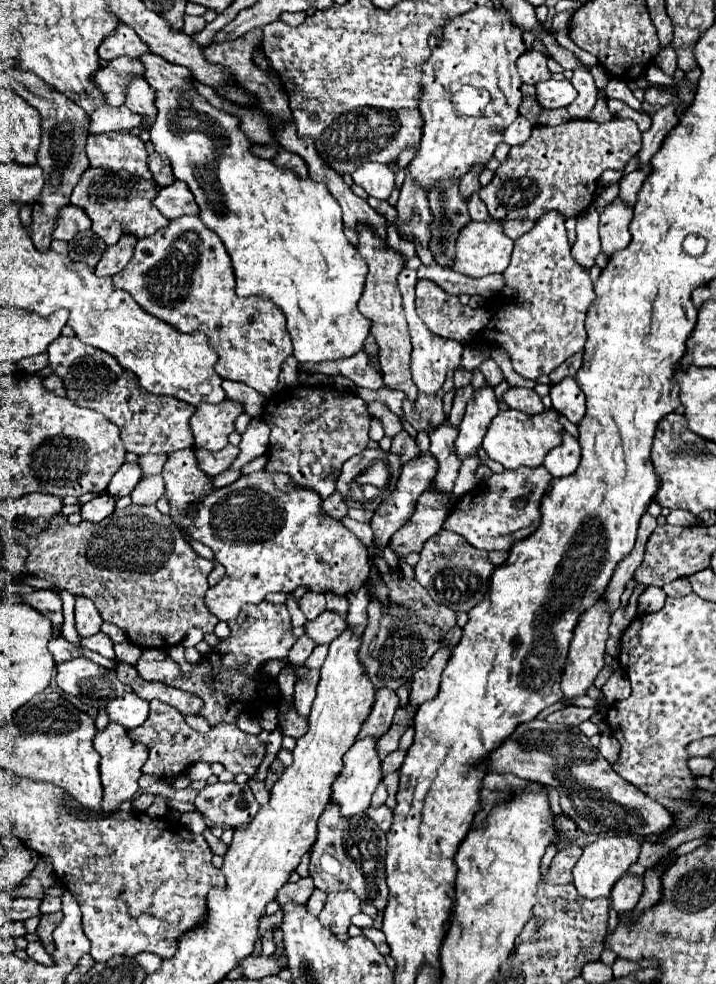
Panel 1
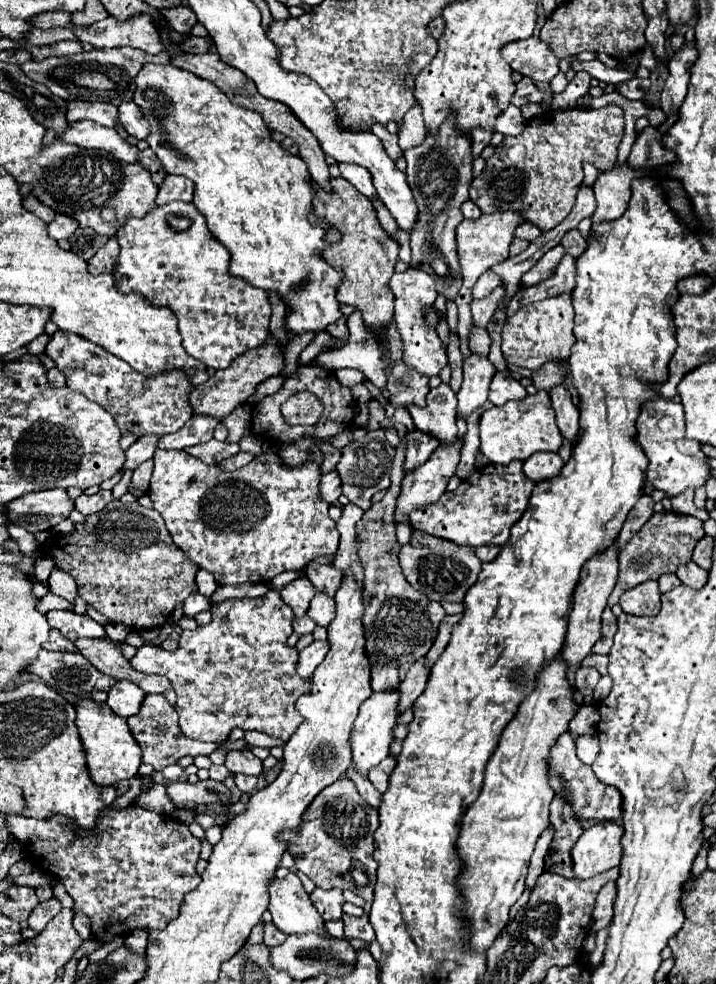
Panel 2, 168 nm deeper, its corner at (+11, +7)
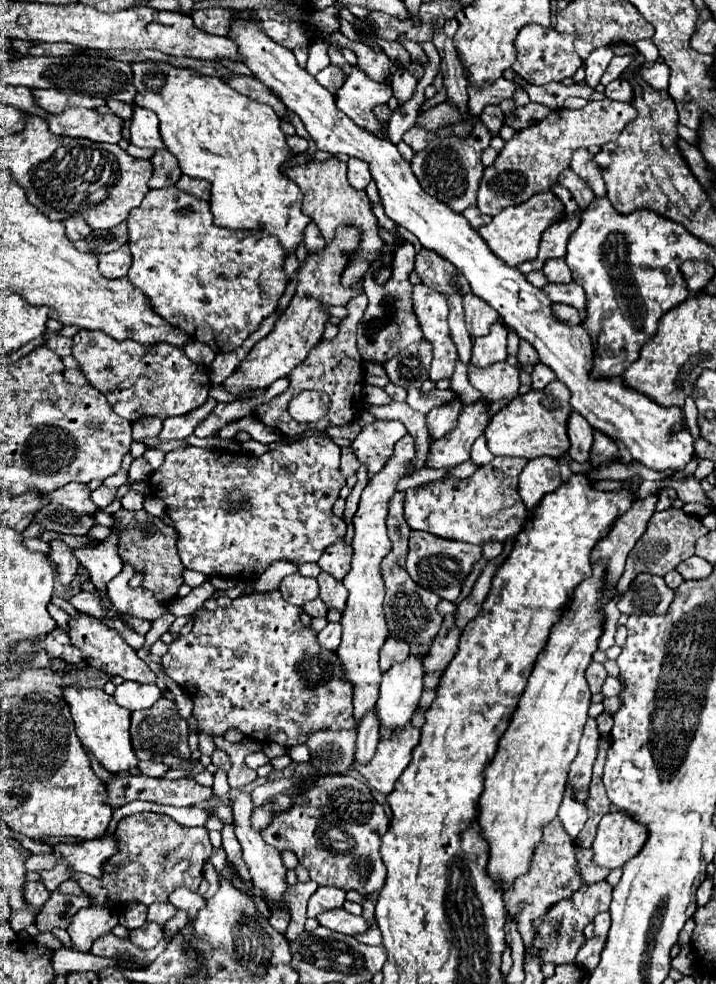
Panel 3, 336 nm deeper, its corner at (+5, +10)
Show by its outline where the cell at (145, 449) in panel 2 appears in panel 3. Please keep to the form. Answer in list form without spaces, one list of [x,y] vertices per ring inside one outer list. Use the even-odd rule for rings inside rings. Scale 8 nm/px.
[[[209,399],[203,407],[187,413],[187,417],[171,417],[163,421],[163,429],[157,435],[159,441],[169,441],[169,439],[185,439],[193,433],[195,425],[199,425],[199,421],[203,421],[203,417],[207,417],[211,413],[211,409],[215,407],[215,399]]]

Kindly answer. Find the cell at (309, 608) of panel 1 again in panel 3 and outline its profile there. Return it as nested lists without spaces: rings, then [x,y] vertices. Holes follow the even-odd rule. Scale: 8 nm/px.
[[[293,573],[293,575],[287,575],[281,585],[279,585],[279,591],[283,595],[285,601],[293,603],[293,605],[299,605],[303,607],[305,603],[313,601],[319,597],[319,587],[317,587],[317,579],[313,577],[303,577],[301,573]]]

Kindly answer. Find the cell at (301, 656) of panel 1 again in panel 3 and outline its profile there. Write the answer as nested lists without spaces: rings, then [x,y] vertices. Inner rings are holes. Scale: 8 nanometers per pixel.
[[[317,597],[315,601],[309,601],[305,607],[303,607],[303,611],[311,617],[311,619],[315,619],[315,617],[325,617],[327,615],[327,607],[325,607],[325,603]]]

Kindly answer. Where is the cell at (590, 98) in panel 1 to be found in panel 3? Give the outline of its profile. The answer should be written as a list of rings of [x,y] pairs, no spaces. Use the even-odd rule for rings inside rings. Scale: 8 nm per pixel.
[[[599,47],[599,49],[595,49],[589,57],[587,57],[587,61],[585,61],[585,71],[587,71],[587,85],[589,87],[597,87],[599,85],[599,81],[601,81],[601,77],[603,77],[603,73],[605,73],[605,69],[607,69],[607,65],[609,65],[609,61],[613,59],[613,49],[611,47]]]

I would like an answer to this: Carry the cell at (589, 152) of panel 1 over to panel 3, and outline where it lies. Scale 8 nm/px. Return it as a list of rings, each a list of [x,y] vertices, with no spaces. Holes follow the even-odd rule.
[[[611,99],[589,101],[583,109],[559,109],[551,111],[543,121],[533,123],[527,129],[517,131],[509,141],[505,141],[503,151],[497,155],[495,163],[485,169],[477,207],[485,215],[497,215],[505,207],[519,205],[535,193],[551,191],[559,183],[561,171],[571,169],[571,155],[581,147],[603,146],[615,141],[627,123],[635,121],[635,109],[631,103],[619,103]]]

